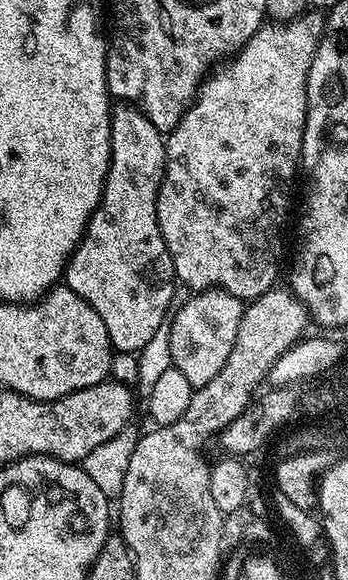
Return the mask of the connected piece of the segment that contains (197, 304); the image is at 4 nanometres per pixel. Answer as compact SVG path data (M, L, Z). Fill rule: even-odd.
M203 289L177 309L168 321L168 361L193 389L204 387L220 375L220 367L228 363L232 346L236 343L236 331L240 331L240 319L244 302L223 289ZM175 316L175 317L174 317ZM174 317L174 318L173 318ZM170 329L170 335L169 335Z

